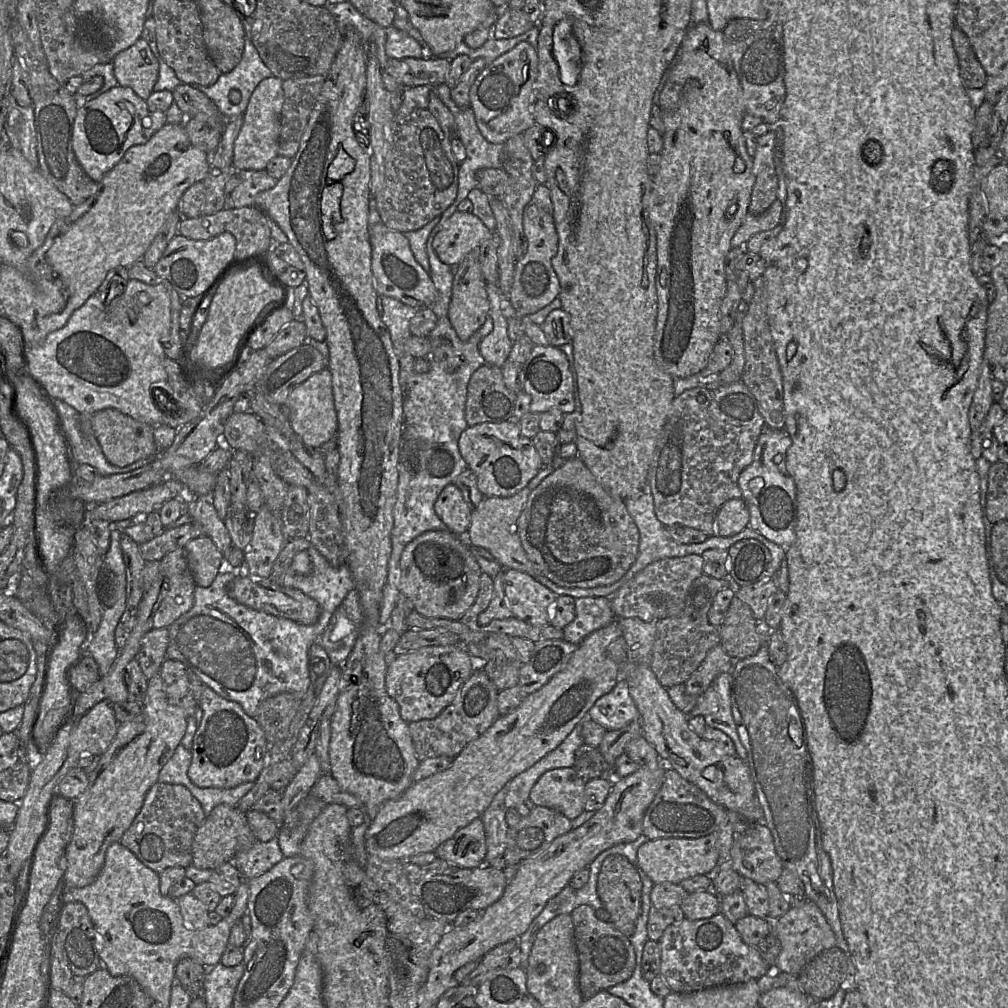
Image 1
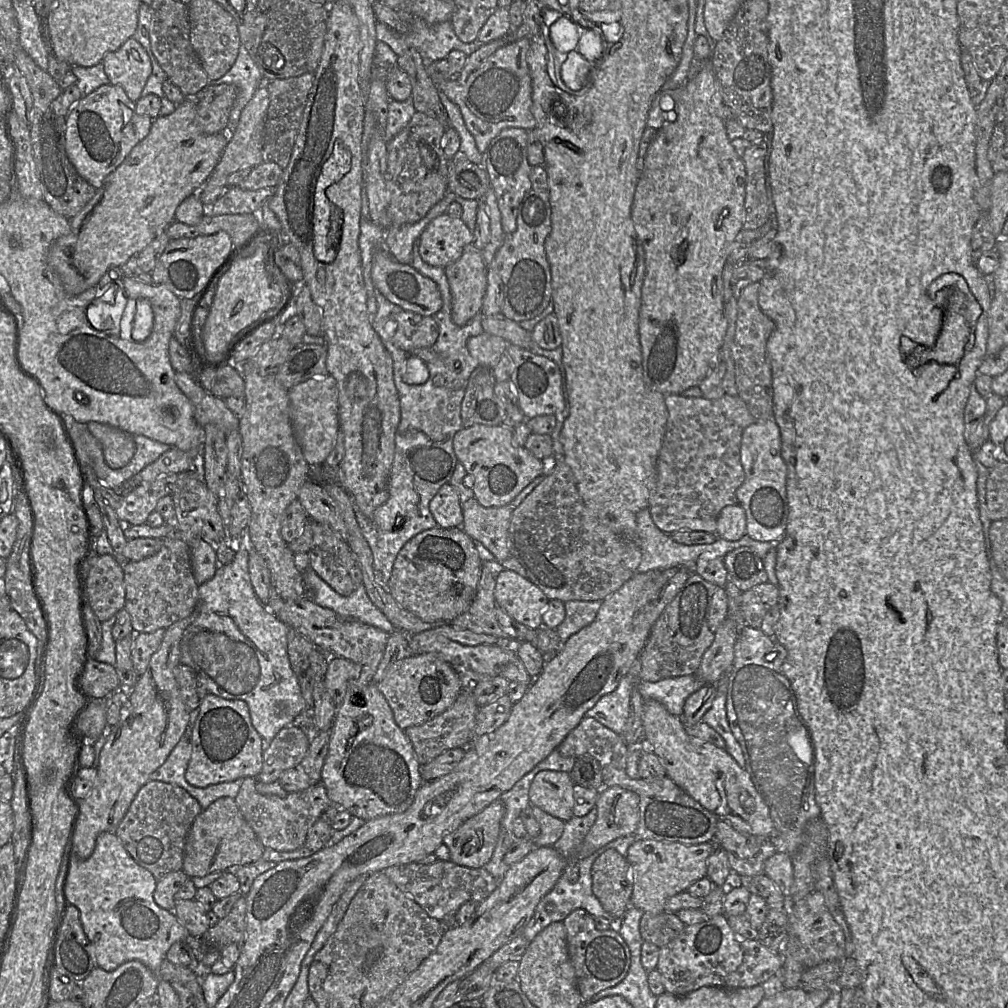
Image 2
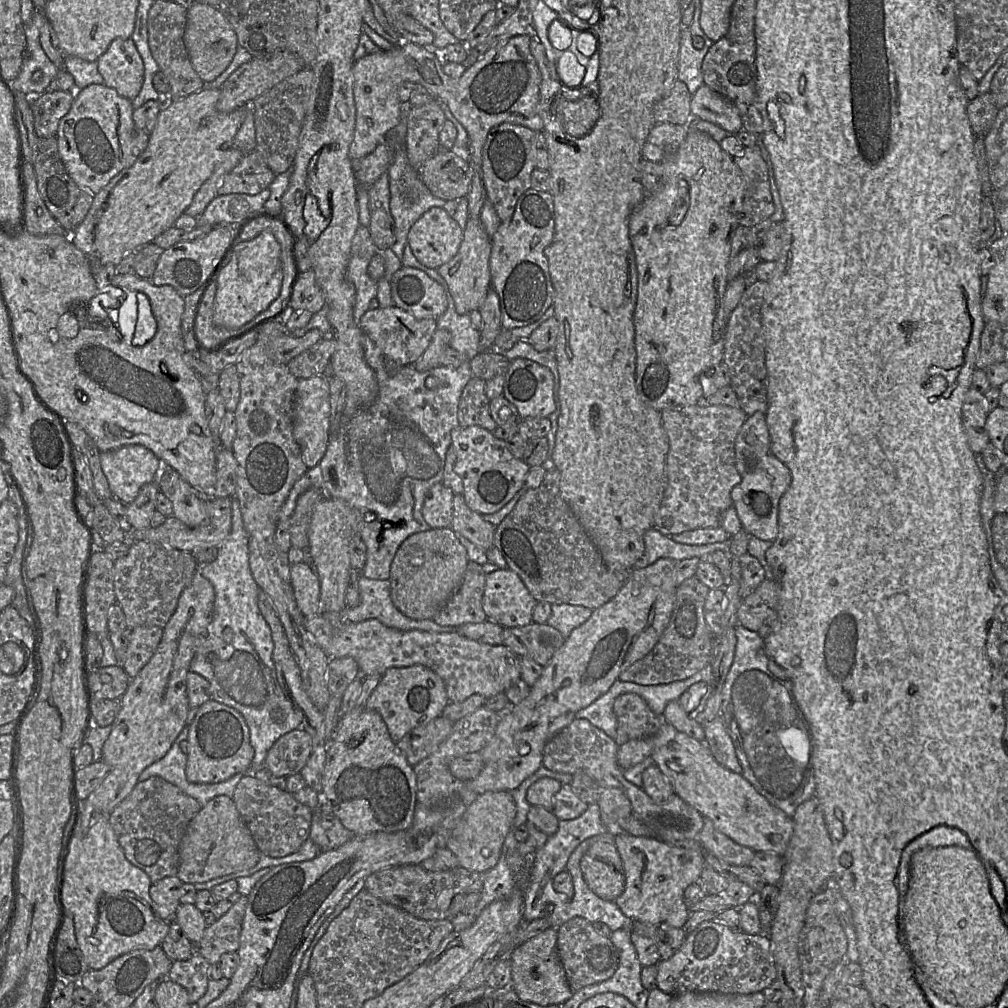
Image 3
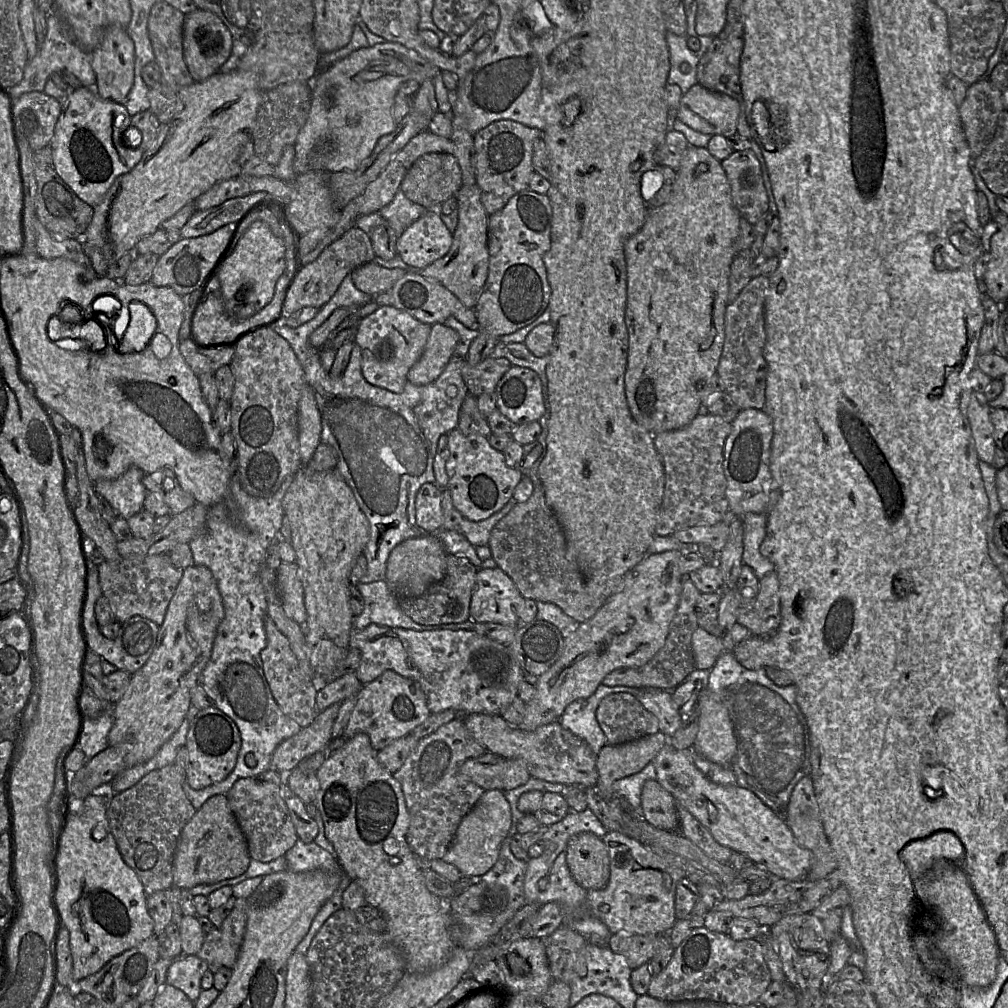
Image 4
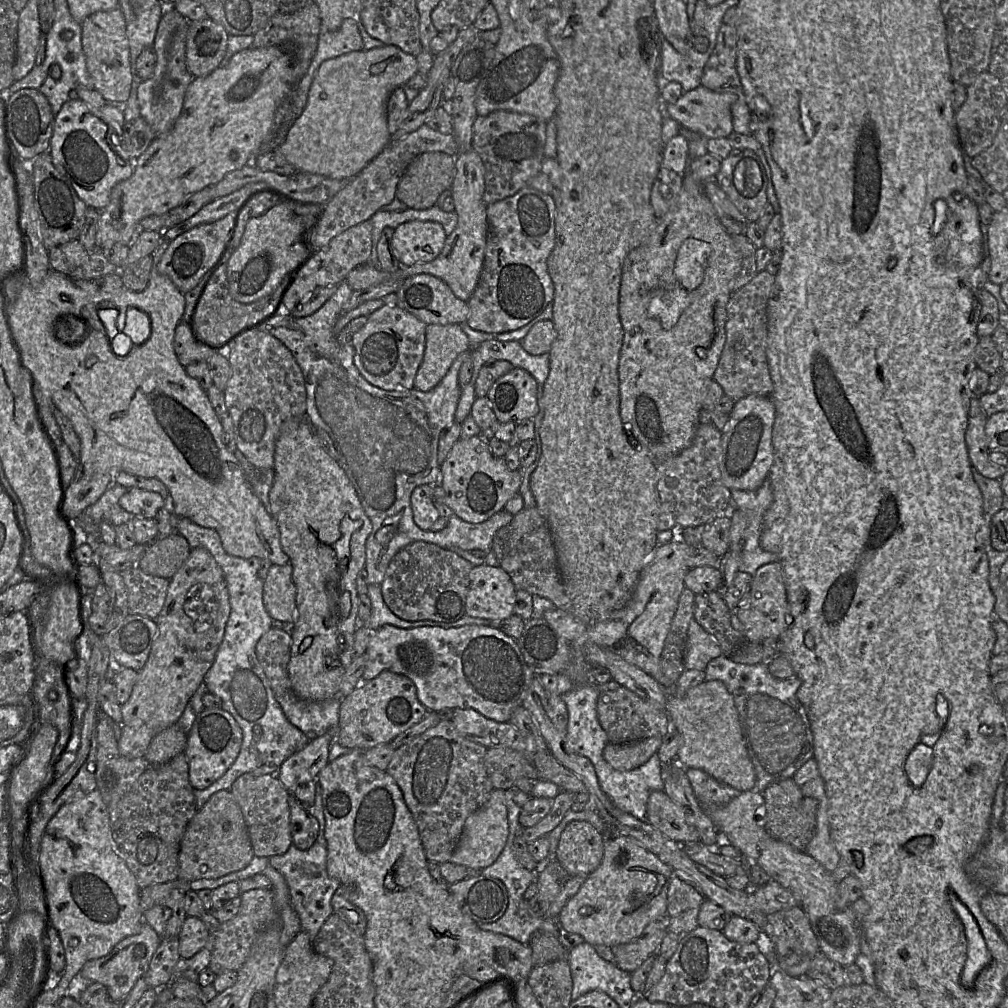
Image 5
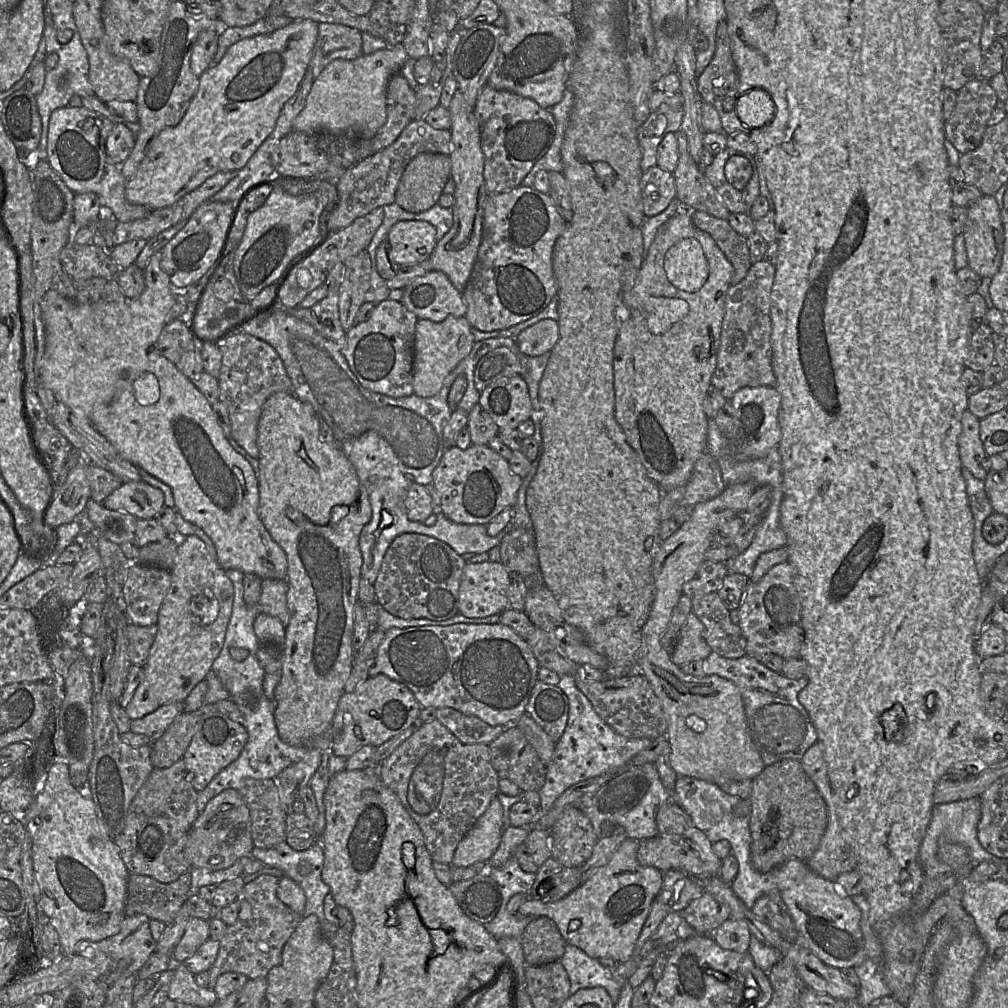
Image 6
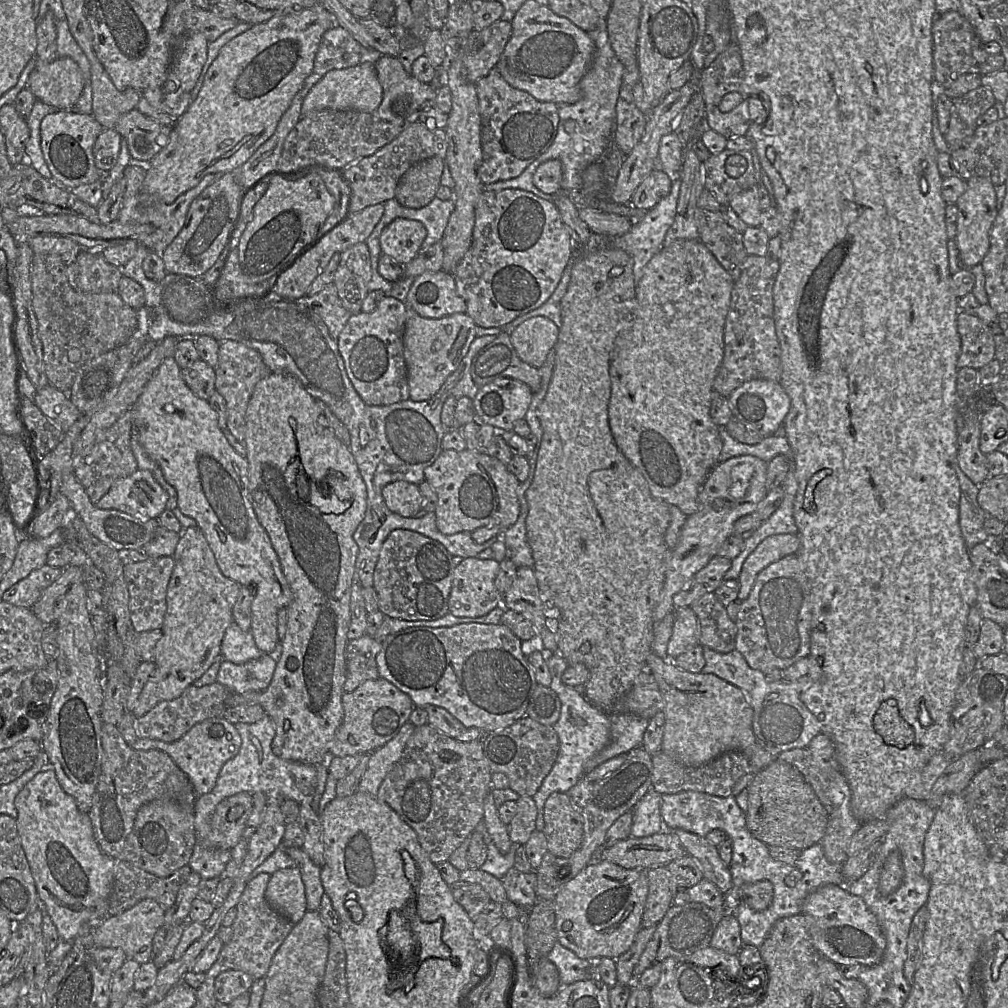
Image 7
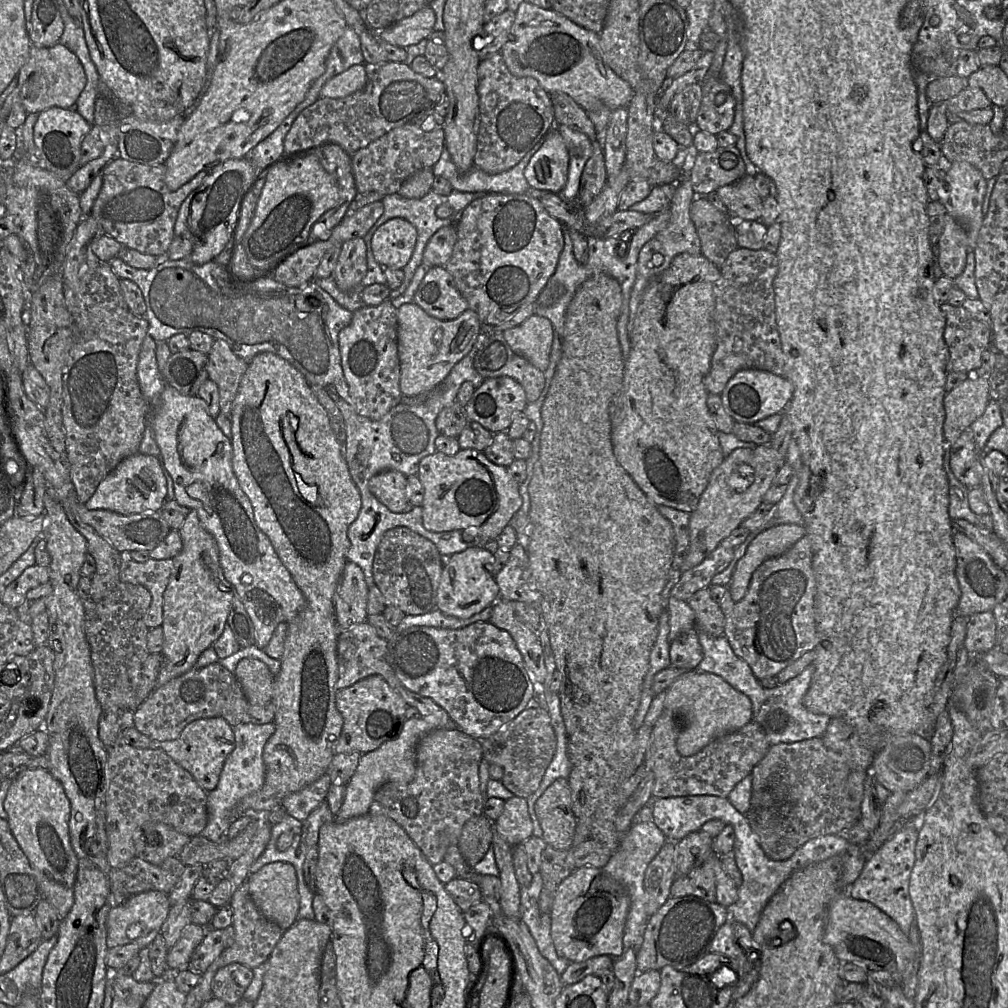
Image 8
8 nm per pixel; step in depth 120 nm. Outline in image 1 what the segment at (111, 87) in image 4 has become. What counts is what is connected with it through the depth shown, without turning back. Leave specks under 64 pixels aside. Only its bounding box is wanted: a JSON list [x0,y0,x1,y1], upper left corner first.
[112,38,158,100]

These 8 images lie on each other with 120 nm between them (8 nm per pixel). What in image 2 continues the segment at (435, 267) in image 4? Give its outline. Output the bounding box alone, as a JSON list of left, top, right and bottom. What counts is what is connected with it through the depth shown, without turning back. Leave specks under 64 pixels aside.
[444,243,487,326]

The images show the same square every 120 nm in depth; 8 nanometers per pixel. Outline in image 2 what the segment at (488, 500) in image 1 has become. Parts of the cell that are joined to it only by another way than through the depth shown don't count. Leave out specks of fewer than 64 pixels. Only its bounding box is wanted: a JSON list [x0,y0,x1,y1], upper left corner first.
[461,498,513,563]

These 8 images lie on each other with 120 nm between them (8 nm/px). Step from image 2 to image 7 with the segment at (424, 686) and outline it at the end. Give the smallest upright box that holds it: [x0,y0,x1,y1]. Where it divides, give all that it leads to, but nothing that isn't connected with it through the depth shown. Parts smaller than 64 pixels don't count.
[329,678,415,756]

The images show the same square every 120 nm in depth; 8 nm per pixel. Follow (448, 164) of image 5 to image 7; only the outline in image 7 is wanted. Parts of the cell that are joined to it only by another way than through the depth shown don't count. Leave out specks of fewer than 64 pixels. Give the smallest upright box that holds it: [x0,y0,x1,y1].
[395,157,444,209]

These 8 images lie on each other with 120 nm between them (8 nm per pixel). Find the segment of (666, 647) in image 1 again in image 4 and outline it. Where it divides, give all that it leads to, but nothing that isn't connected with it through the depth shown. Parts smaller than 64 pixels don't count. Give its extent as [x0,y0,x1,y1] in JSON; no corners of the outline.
[602,577,700,691]

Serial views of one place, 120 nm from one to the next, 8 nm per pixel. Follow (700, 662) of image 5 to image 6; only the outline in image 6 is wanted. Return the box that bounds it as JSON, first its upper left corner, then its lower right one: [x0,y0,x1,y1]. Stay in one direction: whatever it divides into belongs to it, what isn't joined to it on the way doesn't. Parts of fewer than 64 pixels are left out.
[671,612,712,666]

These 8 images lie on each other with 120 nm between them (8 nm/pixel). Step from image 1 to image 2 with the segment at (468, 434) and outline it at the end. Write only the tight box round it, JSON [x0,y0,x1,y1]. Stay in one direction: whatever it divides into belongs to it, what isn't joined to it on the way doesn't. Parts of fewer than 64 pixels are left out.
[453,425,542,507]

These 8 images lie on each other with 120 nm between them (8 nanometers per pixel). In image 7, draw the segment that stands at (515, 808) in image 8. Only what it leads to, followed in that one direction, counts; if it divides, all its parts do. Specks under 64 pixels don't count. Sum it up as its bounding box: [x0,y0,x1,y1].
[507,796,537,845]

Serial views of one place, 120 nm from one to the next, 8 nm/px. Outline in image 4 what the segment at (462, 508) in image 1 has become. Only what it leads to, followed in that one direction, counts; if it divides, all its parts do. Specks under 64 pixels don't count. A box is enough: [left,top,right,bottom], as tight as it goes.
[416,483,443,533]

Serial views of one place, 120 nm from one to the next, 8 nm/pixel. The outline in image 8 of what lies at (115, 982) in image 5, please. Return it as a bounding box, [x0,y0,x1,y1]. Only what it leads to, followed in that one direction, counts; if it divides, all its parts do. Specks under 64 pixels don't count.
[106,890,170,950]

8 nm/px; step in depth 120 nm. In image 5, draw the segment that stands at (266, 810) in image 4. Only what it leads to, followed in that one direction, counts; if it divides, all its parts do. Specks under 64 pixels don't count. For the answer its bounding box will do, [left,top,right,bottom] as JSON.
[230,773,292,858]

